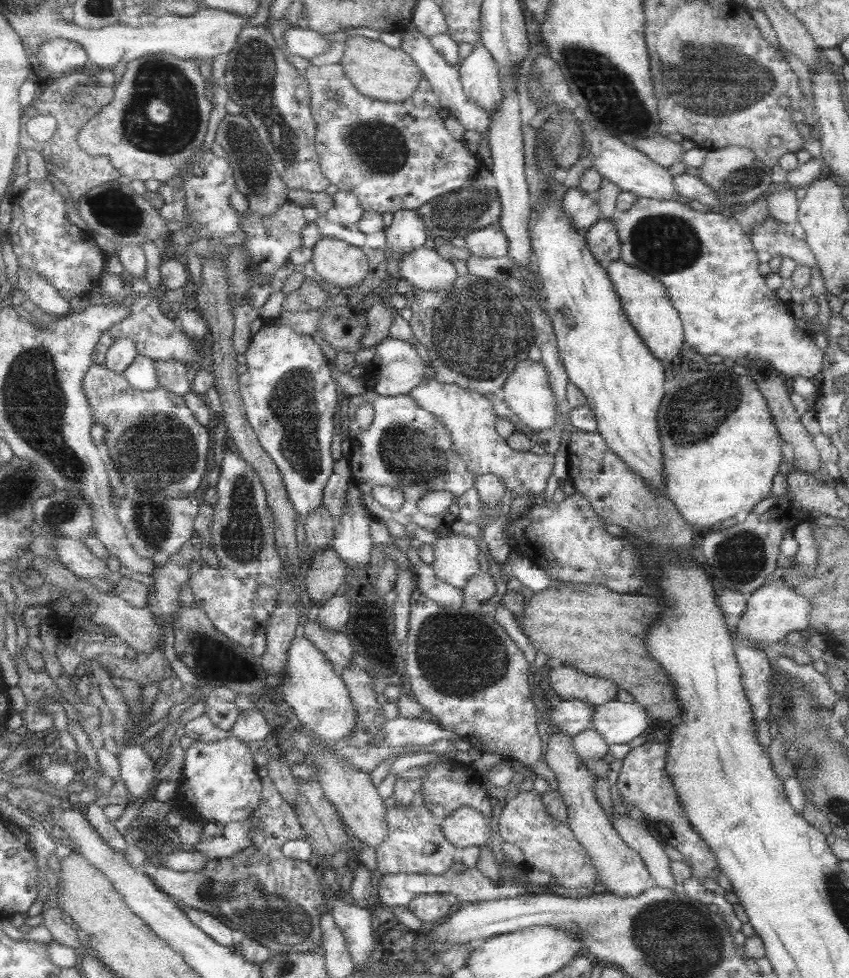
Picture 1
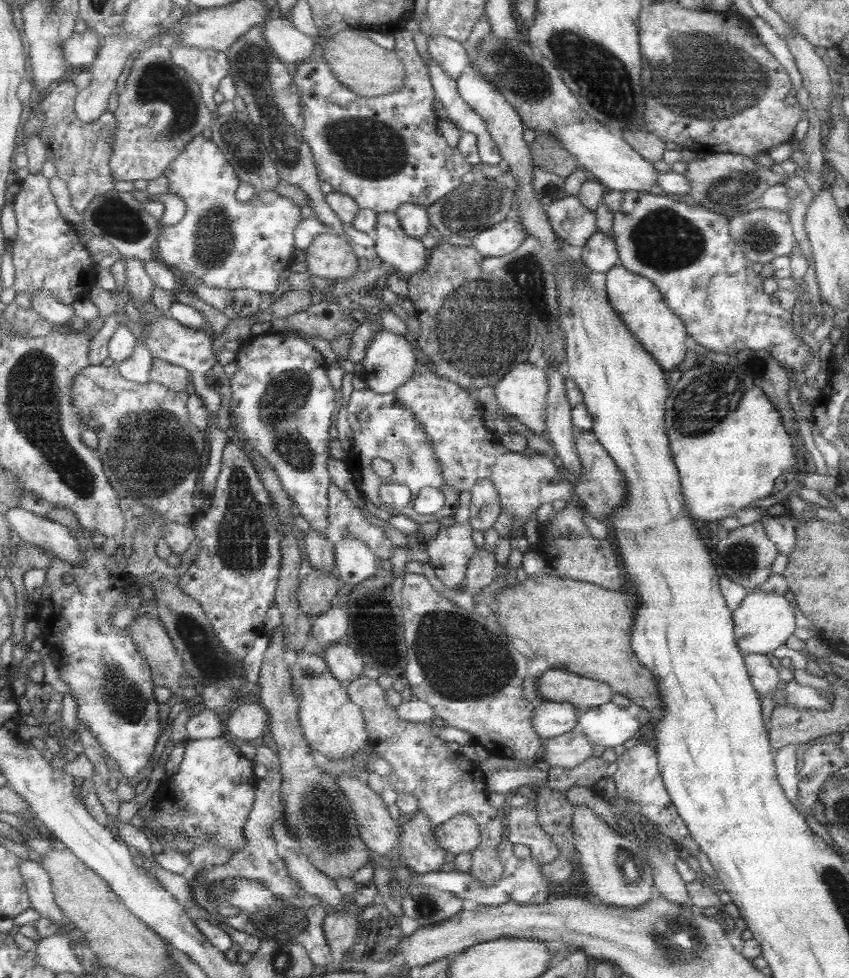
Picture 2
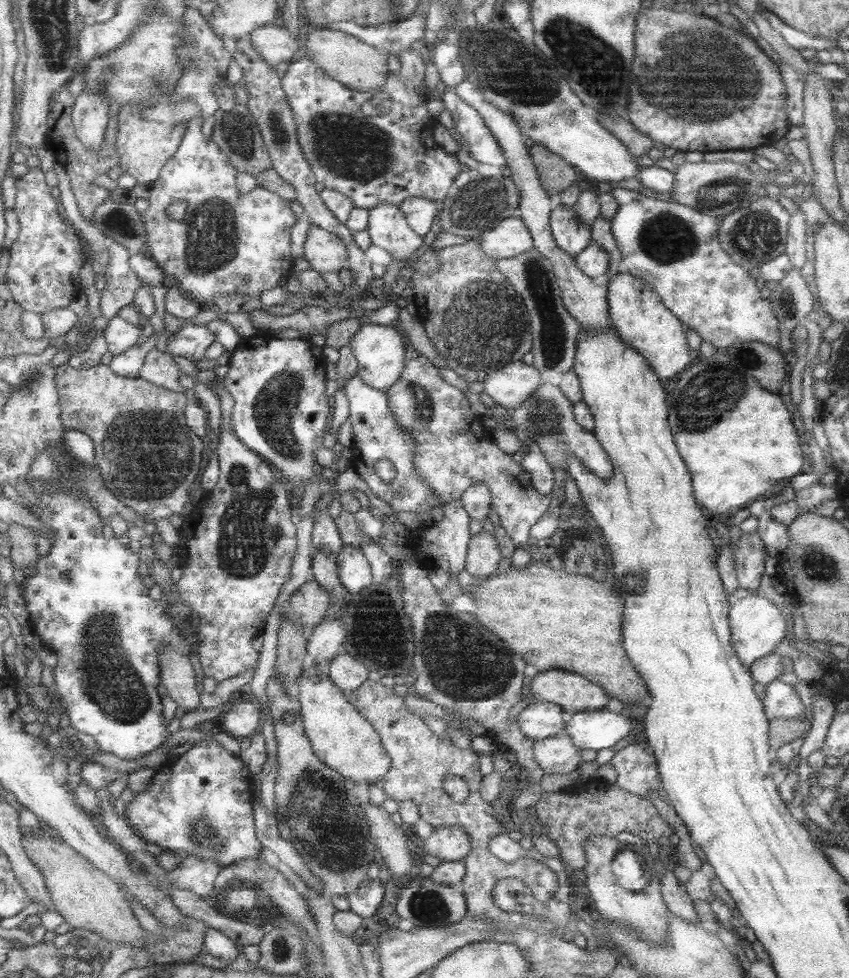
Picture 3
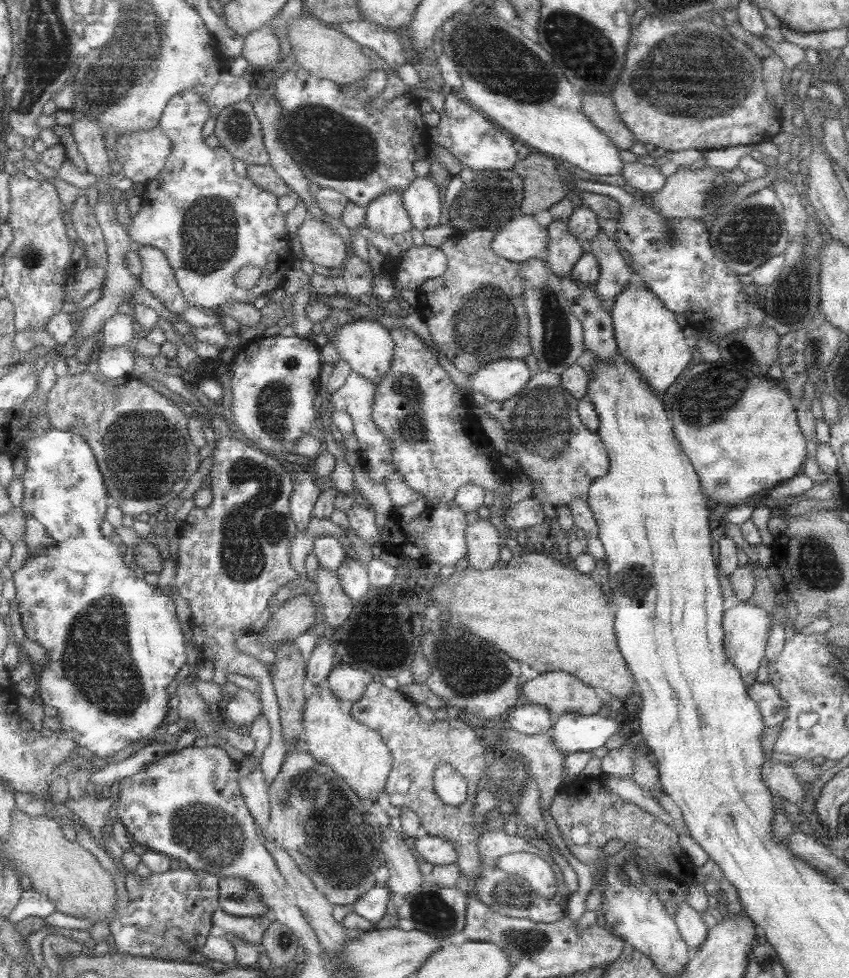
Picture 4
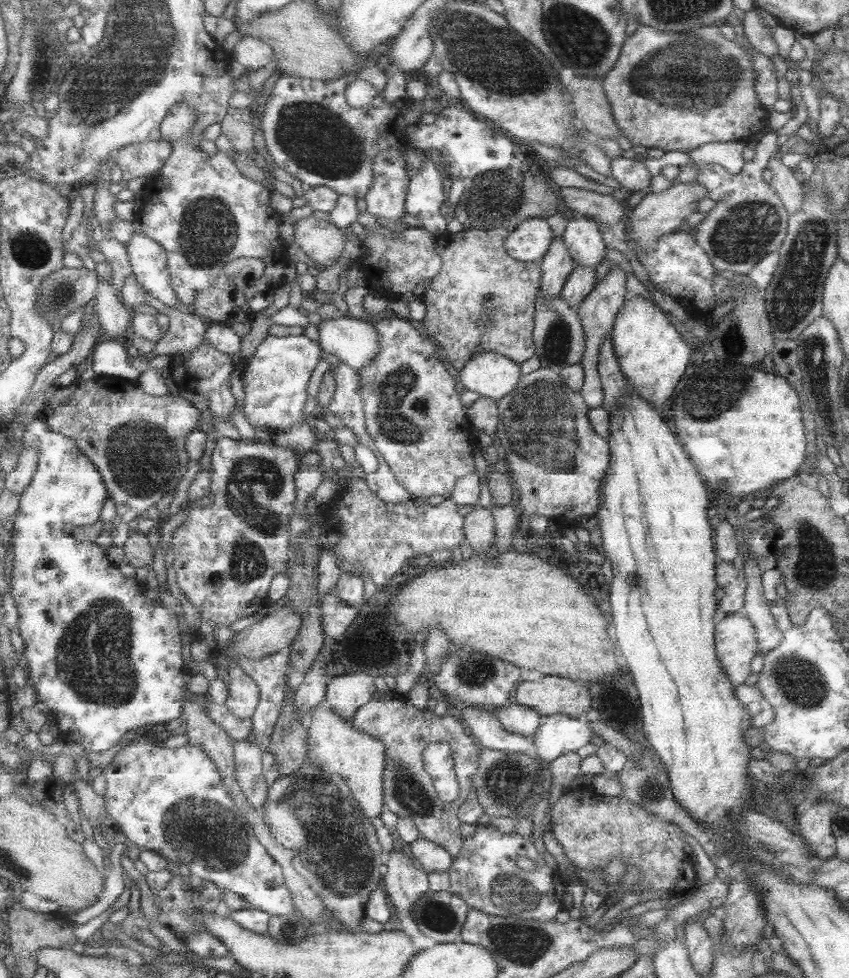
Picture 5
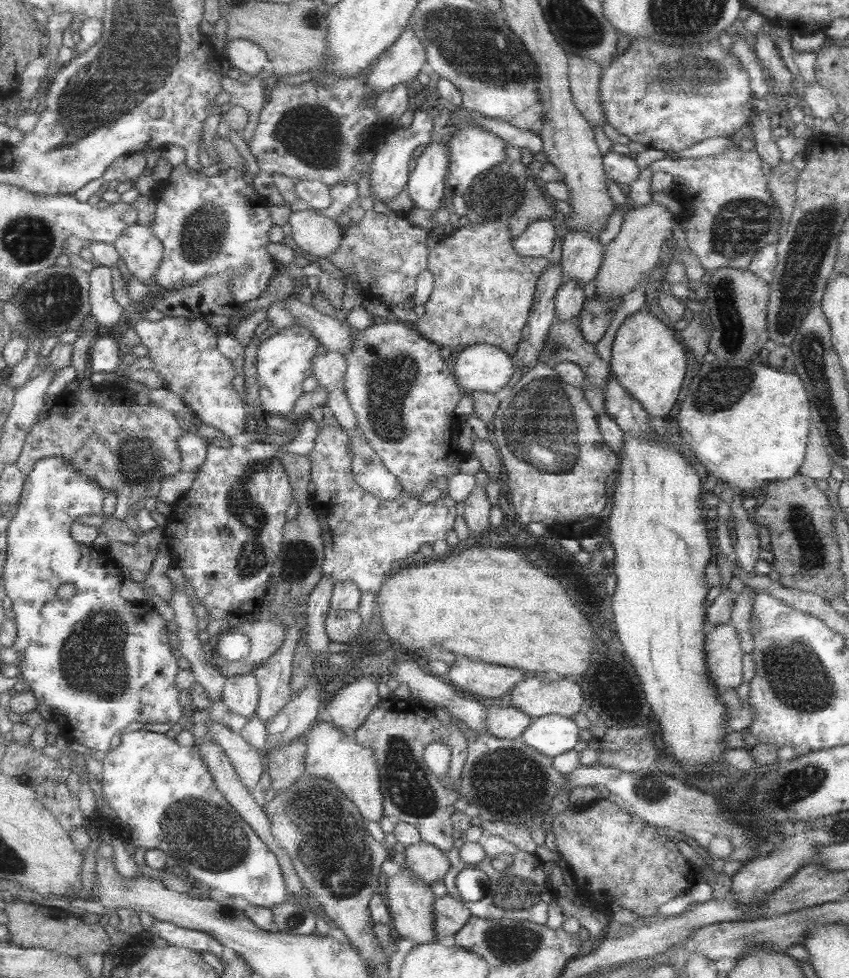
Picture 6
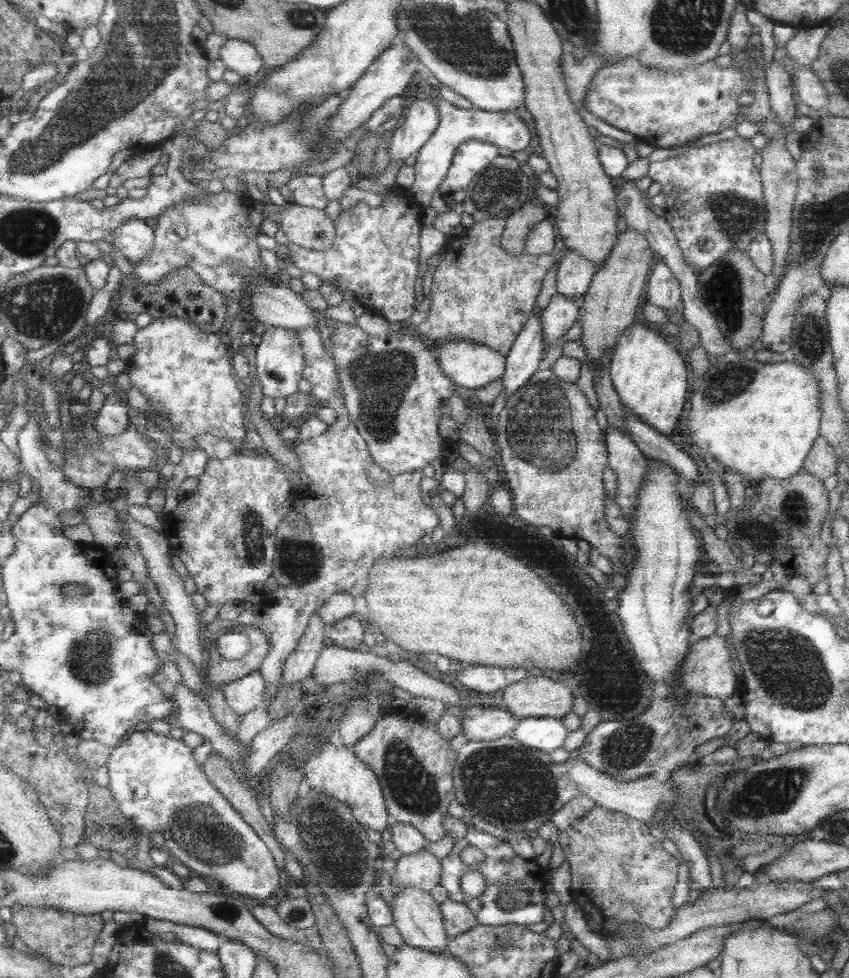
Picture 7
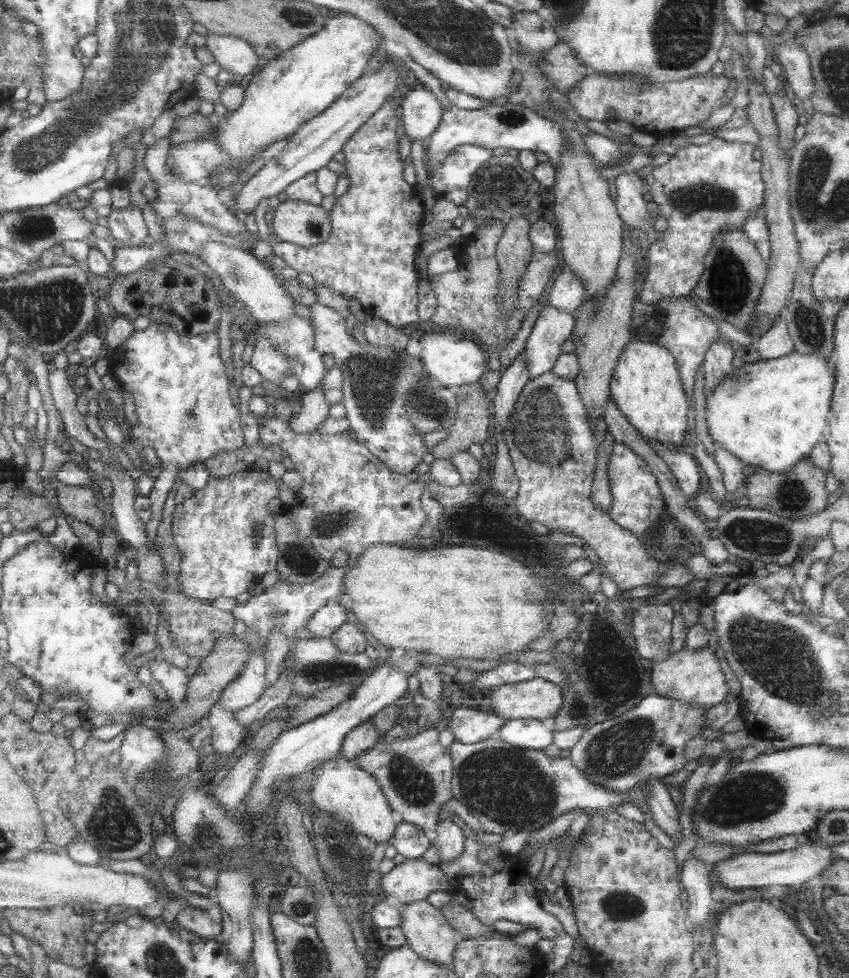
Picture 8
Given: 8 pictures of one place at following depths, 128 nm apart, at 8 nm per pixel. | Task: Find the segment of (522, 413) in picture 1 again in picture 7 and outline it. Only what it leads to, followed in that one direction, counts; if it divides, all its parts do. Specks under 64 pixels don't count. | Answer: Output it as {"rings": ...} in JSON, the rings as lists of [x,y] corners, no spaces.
{"rings":[[[471,341],[436,344],[433,350],[441,370],[456,386],[472,392],[501,378],[506,358],[500,352]]]}

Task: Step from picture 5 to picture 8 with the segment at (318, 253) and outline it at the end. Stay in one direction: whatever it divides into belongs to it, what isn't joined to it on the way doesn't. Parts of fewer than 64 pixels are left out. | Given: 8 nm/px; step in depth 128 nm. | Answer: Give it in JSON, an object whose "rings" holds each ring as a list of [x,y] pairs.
{"rings":[[[287,199],[273,212],[273,238],[299,246],[315,246],[332,235],[332,213],[307,201]]]}

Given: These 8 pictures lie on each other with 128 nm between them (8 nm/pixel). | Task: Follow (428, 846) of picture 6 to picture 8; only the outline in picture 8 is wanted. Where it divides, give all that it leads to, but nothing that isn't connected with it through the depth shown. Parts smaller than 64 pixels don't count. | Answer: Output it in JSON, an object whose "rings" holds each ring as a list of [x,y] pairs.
{"rings":[[[422,858],[406,859],[382,877],[381,886],[386,898],[395,897],[404,905],[419,902],[438,891],[449,891],[441,865]]]}

